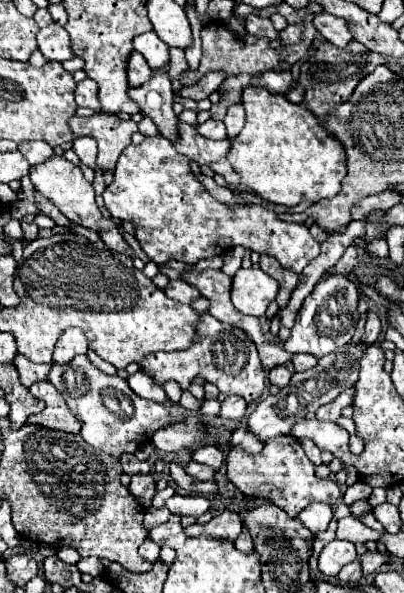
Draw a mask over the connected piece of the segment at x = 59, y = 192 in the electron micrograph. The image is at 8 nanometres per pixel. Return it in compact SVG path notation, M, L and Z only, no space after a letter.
M50 157L46 163L40 163L36 167L32 167L30 171L30 179L36 187L38 193L44 193L58 209L62 215L66 215L72 223L78 223L82 227L88 227L88 229L94 229L100 233L104 245L110 249L110 251L118 251L118 253L126 253L130 257L134 257L134 251L130 249L130 245L122 239L116 223L112 219L104 219L104 215L100 213L98 205L96 205L96 199L94 199L94 189L92 185L84 179L80 167L76 167L74 163L66 161L64 157Z

